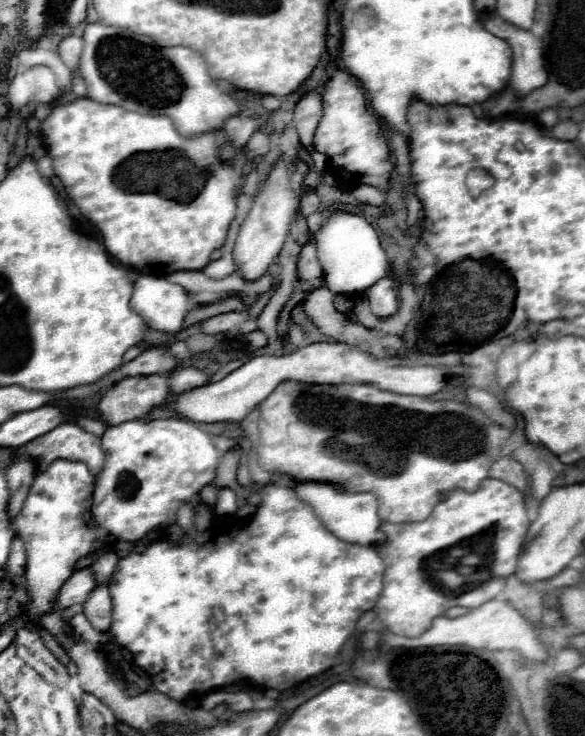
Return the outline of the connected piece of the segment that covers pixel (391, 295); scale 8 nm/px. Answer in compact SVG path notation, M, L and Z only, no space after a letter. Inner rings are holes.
M389 268L389 274L375 282L369 290L365 290L365 298L371 304L371 310L377 318L389 318L389 314L397 312L397 288L395 288L395 272Z

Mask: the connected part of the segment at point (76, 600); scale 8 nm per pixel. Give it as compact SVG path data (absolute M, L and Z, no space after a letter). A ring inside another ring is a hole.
M87 566L87 568L81 568L77 570L67 582L65 586L61 588L61 594L59 594L59 600L57 600L57 608L59 610L65 610L69 608L71 604L83 604L89 596L89 592L97 586L97 580L95 580L95 574L93 570Z

